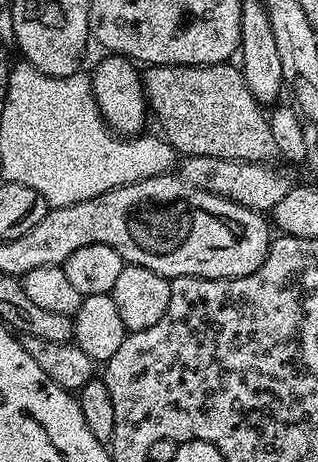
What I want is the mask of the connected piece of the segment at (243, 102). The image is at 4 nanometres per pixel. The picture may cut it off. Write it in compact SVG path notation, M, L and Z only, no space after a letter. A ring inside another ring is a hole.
M231 62L215 63L205 67L154 67L143 72L143 98L148 99L156 119L160 122L163 138L171 143L181 156L226 157L234 161L272 163L277 158L274 133L270 133L270 121L265 108L250 93L239 66Z

